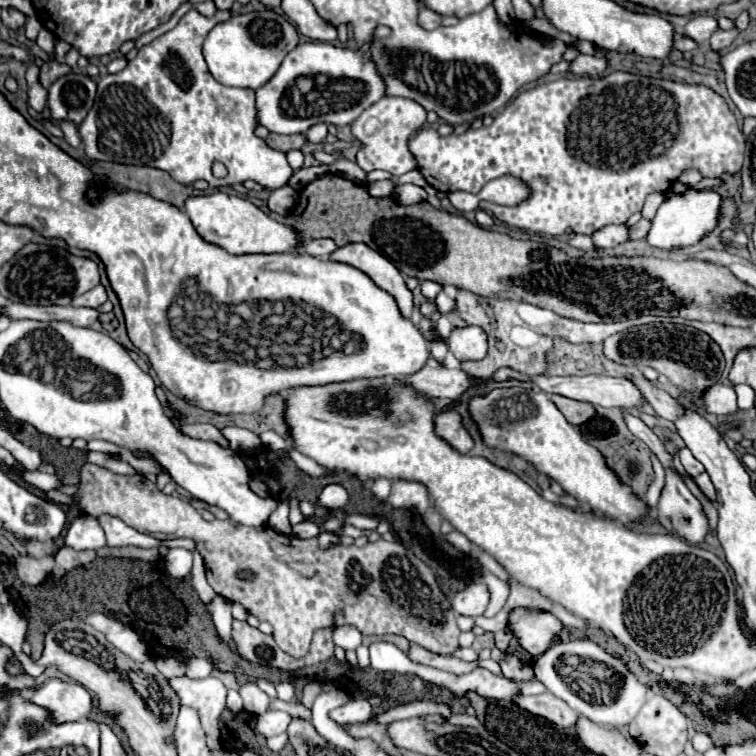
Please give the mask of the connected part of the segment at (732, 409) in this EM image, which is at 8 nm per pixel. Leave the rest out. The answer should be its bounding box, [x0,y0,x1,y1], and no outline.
[704,384,738,416]

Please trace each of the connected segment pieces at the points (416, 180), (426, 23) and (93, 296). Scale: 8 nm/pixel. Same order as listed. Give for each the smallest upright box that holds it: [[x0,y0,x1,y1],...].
[[397,168,427,187],[418,6,442,30],[72,284,108,308]]

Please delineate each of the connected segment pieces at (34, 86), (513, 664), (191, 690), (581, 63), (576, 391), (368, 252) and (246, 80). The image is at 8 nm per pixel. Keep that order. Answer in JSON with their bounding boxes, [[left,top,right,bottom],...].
[[26,64,48,112],[500,650,532,680],[170,676,226,738],[570,54,608,76],[490,368,646,408],[330,244,414,318],[202,10,298,90]]

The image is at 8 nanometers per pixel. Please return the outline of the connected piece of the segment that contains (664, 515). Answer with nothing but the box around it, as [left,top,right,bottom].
[658,470,708,544]

